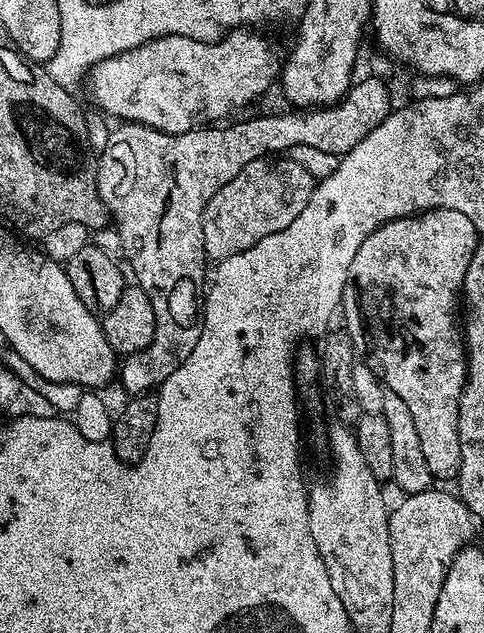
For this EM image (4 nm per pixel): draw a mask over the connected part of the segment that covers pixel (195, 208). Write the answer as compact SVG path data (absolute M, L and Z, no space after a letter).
M353 84L348 94L342 100L336 102L335 105L325 105L319 109L288 111L292 113L272 113L269 117L252 117L249 121L236 121L233 125L224 123L219 127L201 127L199 129L191 129L185 133L163 133L160 129L147 129L144 125L135 123L120 123L115 126L115 129L109 135L109 142L106 143L105 149L98 153L96 186L98 187L98 195L102 199L104 206L108 208L114 225L116 221L116 233L120 236L120 245L124 248L124 253L128 256L129 263L132 264L132 273L136 276L133 277L135 284L142 286L146 291L146 295L150 295L150 303L154 307L154 319L156 320L154 339L150 343L150 347L146 347L137 353L127 354L119 366L118 385L120 381L121 387L126 391L125 394L135 395L159 390L160 384L166 379L170 379L170 375L174 375L174 371L178 371L178 367L182 367L182 363L186 363L190 351L194 351L194 347L198 343L198 335L202 335L202 327L204 326L204 294L206 292L206 273L204 277L206 258L204 256L204 240L202 239L202 219L206 211L206 203L210 203L210 199L214 194L222 187L226 187L226 183L230 183L230 179L234 179L234 175L238 175L238 171L242 171L242 167L246 167L246 163L250 163L254 157L284 155L292 151L288 149L296 149L299 145L305 145L308 149L317 149L320 153L343 154L346 151L346 129L352 125L352 121L362 117L360 113L362 113L364 107L366 107L366 89L359 89Z

